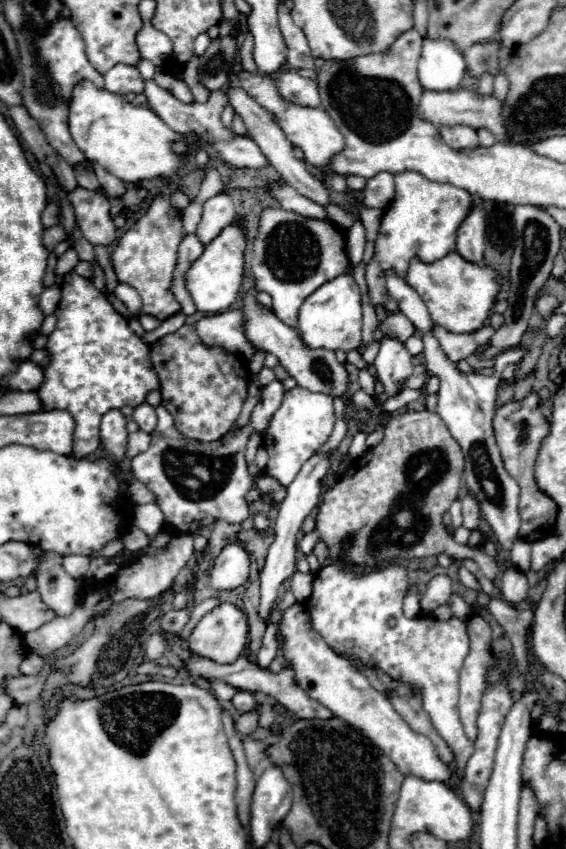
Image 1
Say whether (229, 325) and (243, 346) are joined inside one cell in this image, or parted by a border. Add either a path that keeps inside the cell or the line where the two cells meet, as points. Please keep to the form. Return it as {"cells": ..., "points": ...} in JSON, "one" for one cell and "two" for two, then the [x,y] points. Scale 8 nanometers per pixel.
{"cells":"one","points":[[233,339]]}

